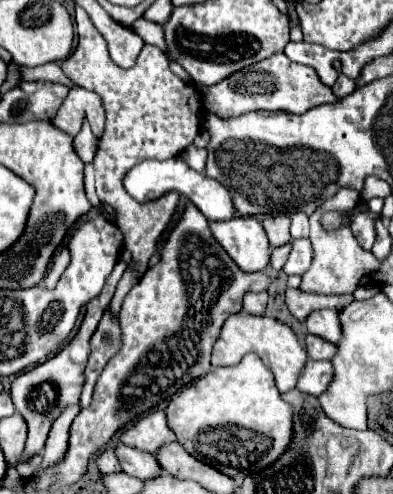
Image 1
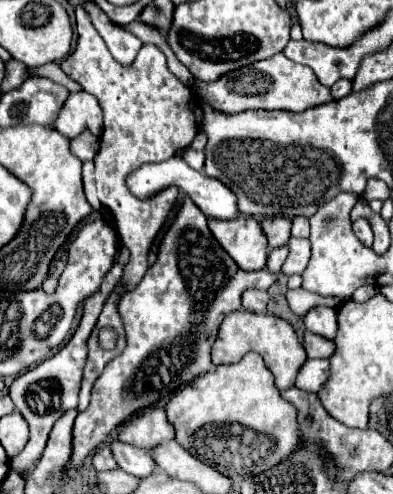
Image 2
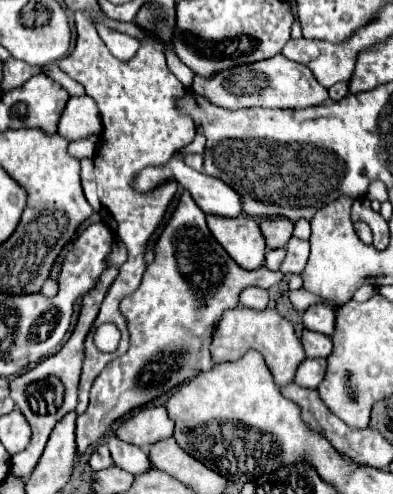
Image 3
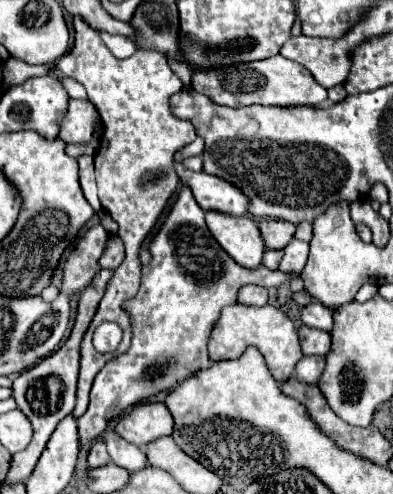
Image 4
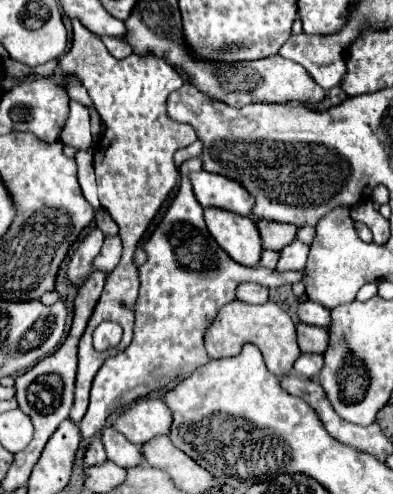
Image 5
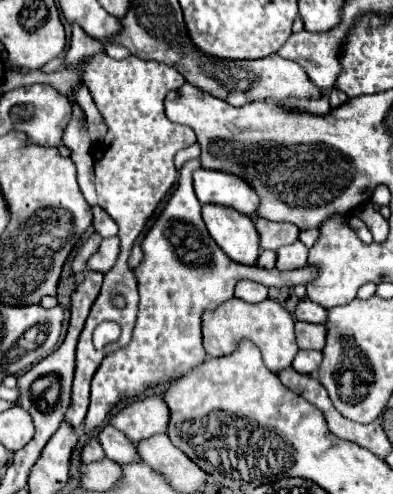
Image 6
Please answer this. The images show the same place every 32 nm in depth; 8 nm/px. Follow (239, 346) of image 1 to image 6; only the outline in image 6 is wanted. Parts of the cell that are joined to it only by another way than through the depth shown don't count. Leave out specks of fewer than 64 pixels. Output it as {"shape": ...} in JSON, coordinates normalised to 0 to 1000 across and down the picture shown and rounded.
{"shape":[[[595,599],[595,607],[575,607],[570,615],[550,619],[539,632],[519,632],[514,684],[519,684],[519,704],[534,725],[590,717],[601,704],[601,692],[611,684],[631,684],[662,704],[672,737],[692,753],[733,745],[743,737],[743,725],[758,713],[758,696],[748,684],[748,648],[733,636],[733,628],[723,628],[692,603],[677,603],[662,615],[631,615]]]}

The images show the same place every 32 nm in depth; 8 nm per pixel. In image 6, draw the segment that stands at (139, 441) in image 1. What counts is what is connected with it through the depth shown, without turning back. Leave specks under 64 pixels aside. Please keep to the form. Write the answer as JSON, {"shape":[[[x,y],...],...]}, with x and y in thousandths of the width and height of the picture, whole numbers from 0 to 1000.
{"shape":[[[366,802],[321,818],[280,846],[280,858],[316,874],[331,895],[351,895],[361,887],[422,874],[427,846],[427,822],[407,802]]]}

